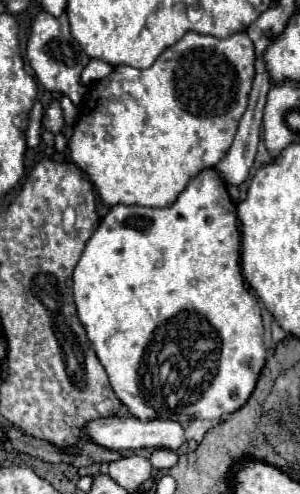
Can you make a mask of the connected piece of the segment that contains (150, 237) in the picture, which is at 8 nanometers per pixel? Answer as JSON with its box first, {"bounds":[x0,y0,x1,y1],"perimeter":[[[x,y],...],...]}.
{"bounds":[75,168,265,424],"perimeter":[[[205,168],[169,206],[111,206],[75,266],[77,316],[109,376],[113,392],[143,422],[161,418],[185,424],[193,418],[211,420],[231,414],[247,402],[265,366],[263,318],[257,298],[247,290],[241,276],[235,212],[237,206],[219,170]]]}

